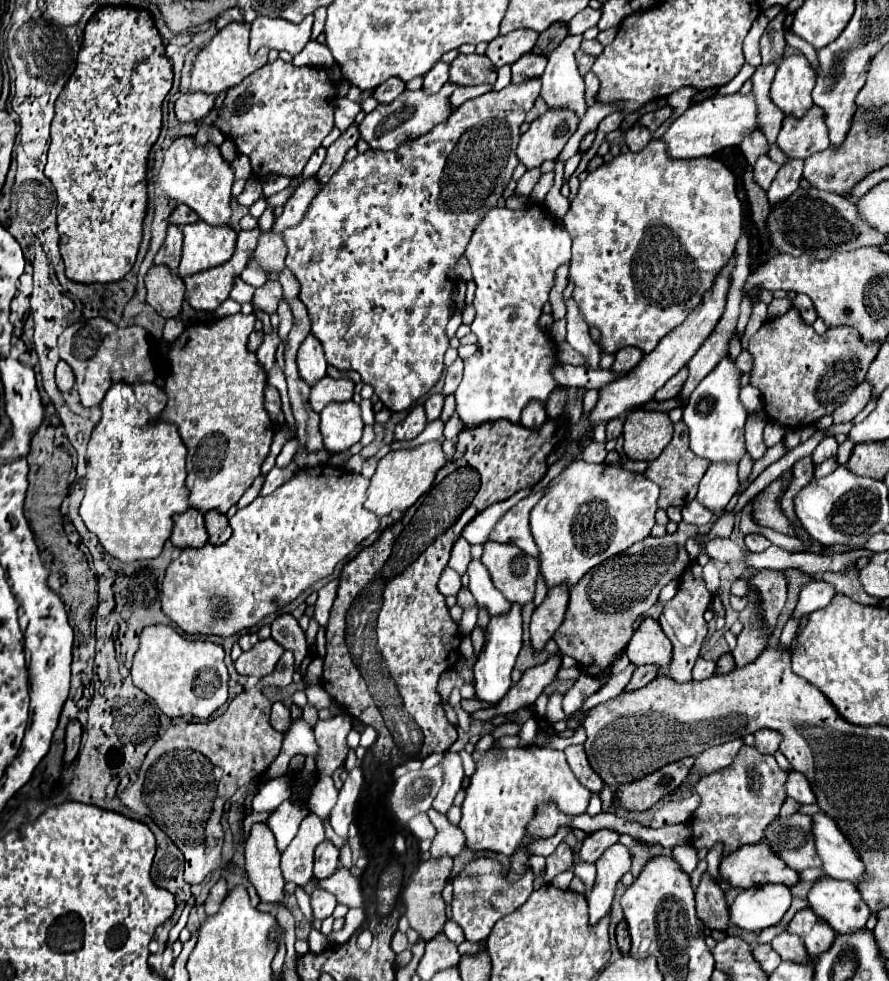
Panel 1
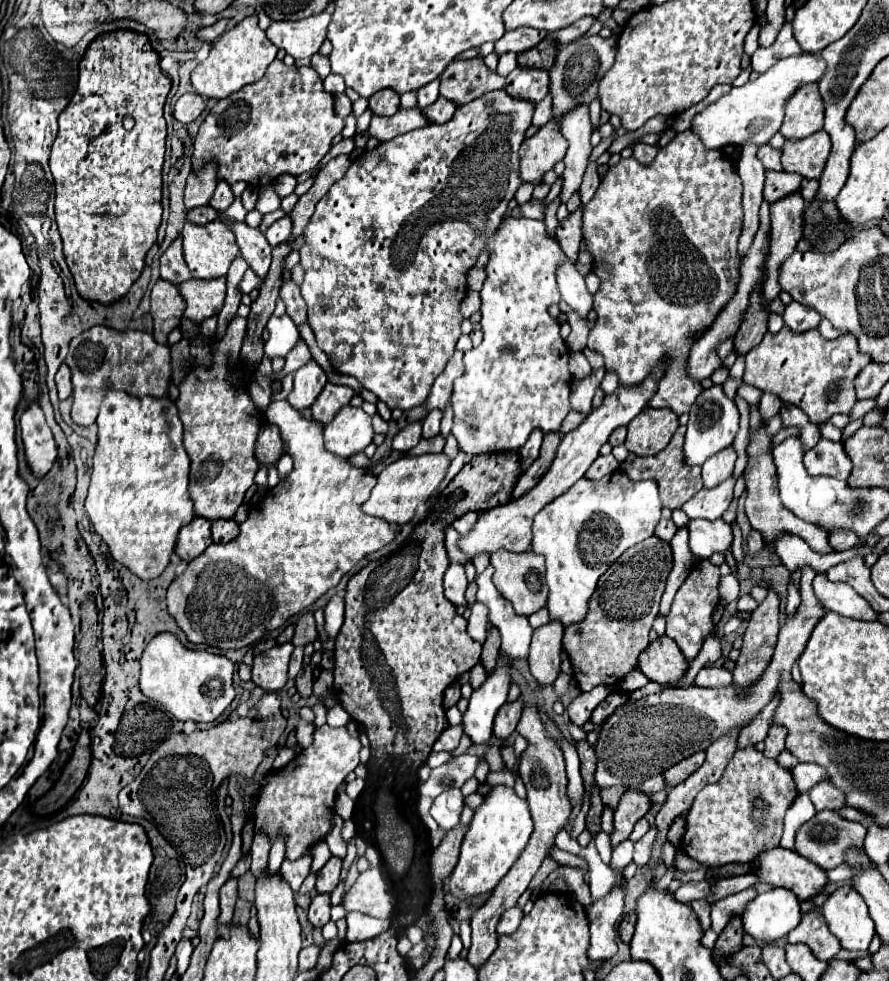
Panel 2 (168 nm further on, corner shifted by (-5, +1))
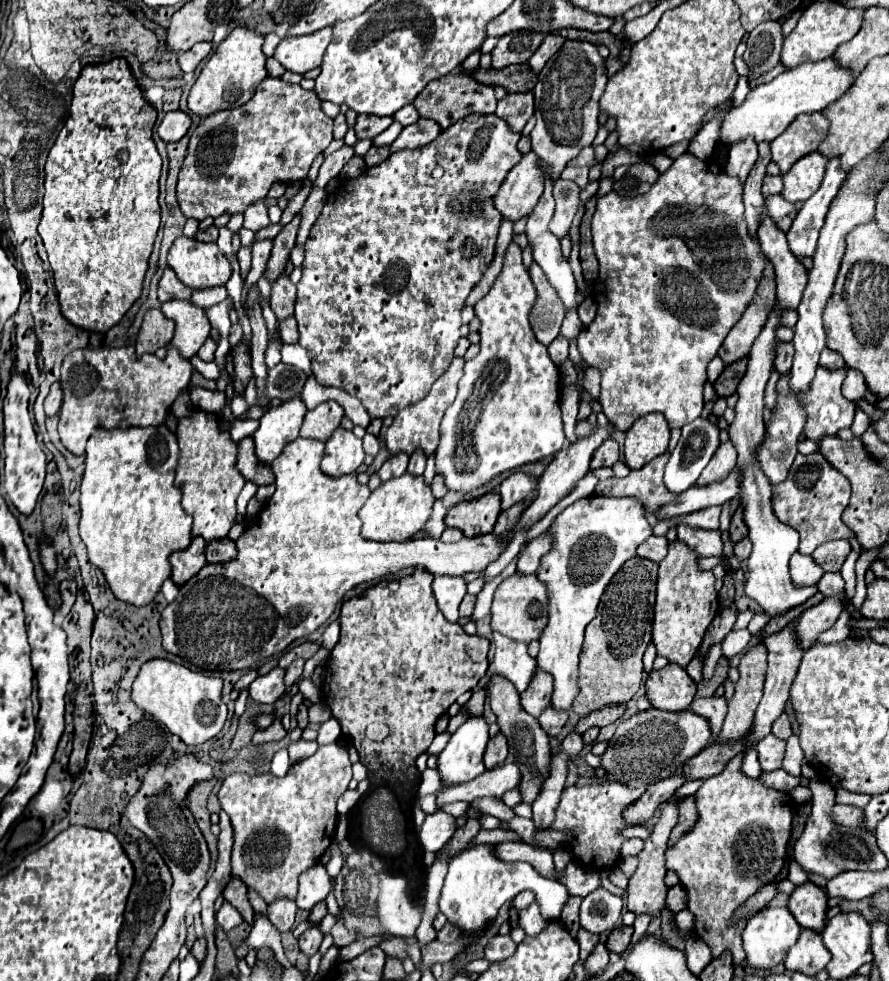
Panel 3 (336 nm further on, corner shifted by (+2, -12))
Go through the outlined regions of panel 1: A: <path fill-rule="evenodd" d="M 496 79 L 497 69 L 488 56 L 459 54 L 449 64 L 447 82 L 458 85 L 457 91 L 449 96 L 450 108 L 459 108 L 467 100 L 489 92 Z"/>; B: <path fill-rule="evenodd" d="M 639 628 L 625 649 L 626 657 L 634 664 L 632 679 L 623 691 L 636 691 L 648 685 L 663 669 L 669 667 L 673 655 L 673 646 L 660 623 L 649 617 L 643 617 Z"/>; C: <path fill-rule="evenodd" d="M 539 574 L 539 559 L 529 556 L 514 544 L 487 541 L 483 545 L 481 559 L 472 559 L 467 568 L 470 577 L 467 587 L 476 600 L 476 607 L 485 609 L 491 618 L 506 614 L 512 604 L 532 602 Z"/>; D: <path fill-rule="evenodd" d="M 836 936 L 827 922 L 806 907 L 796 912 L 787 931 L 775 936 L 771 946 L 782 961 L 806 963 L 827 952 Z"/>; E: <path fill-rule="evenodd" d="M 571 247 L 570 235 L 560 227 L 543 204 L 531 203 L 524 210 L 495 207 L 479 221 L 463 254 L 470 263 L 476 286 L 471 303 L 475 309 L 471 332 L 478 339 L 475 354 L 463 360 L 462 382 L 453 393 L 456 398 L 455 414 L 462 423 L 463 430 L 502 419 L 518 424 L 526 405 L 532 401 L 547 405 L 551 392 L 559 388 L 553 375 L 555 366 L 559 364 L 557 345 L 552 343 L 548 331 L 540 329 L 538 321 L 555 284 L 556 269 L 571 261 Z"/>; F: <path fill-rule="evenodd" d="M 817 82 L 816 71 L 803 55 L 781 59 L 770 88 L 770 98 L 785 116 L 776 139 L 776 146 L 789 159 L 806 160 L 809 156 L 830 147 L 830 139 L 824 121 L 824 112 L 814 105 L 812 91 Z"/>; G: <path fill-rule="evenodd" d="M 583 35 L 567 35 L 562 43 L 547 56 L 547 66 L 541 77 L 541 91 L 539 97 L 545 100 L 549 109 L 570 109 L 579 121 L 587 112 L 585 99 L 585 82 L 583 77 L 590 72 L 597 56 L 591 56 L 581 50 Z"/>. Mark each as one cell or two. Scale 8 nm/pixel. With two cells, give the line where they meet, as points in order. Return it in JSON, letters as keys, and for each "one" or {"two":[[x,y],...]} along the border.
{"A":{"two":[[492,85],[490,83],[481,83],[458,87]]},"B":{"two":[[635,667],[652,664],[663,668]]},"C":{"two":[[481,559],[480,562],[487,570],[493,585],[511,604]]},"D":{"two":[[787,932],[795,933],[801,939],[807,954],[812,960]]},"E":"one","F":{"two":[[813,105],[799,118],[793,115],[785,117]]},"G":{"two":[[580,49],[574,53],[574,58],[578,72],[582,77]]}}

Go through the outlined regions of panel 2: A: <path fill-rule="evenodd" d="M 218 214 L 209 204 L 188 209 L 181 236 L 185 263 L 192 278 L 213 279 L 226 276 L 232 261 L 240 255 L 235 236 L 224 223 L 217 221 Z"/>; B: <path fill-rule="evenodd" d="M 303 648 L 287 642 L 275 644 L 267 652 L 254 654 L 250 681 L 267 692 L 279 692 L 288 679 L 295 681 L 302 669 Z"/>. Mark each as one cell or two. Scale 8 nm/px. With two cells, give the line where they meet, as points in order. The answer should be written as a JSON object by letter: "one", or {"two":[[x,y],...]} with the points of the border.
{"A":{"two":[[216,220],[210,220],[205,224],[186,222]]},"B":{"two":[[294,646],[287,663],[288,678]]}}

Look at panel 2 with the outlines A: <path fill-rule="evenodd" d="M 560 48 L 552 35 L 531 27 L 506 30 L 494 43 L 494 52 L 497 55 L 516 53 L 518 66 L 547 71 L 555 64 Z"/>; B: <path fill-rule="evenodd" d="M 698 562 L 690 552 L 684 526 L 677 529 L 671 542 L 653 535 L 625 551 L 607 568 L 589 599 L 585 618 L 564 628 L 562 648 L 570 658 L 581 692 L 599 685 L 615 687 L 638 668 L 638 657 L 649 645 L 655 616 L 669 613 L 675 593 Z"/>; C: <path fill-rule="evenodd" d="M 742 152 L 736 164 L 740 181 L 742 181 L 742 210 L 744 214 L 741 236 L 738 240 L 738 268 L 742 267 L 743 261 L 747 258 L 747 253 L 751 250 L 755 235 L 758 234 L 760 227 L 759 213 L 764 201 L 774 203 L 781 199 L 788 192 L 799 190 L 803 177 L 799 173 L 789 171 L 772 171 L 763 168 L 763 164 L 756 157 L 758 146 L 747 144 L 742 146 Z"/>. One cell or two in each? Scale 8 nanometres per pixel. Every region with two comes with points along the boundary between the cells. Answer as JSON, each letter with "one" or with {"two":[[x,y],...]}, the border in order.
{"A":{"two":[[545,34],[534,46],[518,54]]},"B":{"two":[[670,542],[672,567],[665,579],[665,586],[659,599],[660,612]]},"C":{"two":[[766,170],[763,175],[762,196],[764,200]]}}

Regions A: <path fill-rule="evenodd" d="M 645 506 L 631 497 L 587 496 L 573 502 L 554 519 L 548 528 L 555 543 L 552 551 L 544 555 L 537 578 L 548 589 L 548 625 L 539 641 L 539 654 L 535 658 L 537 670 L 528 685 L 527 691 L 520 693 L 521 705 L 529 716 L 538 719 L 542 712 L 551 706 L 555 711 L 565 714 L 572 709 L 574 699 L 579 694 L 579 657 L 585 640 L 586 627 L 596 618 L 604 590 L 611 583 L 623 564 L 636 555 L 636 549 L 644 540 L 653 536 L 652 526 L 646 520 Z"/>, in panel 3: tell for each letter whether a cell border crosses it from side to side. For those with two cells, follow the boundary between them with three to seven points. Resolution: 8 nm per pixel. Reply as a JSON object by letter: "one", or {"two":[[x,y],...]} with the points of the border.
{"A":{"two":[[537,669],[545,671],[552,679],[551,705]]}}

